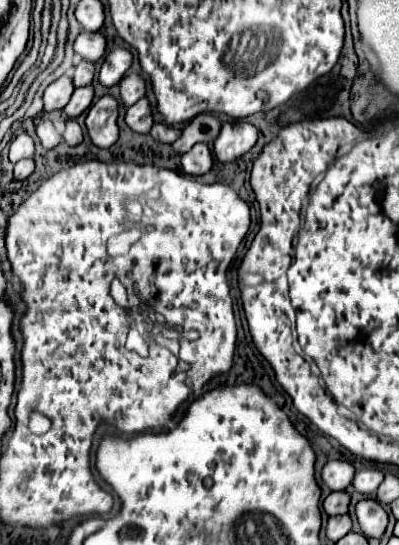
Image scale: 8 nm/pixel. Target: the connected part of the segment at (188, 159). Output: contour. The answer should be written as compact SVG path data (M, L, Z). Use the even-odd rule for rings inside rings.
M196 143L190 151L186 151L180 157L182 169L186 175L202 175L208 173L212 167L212 157L210 157L210 149L206 143Z

